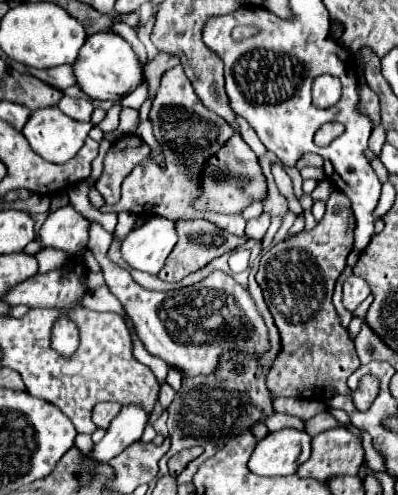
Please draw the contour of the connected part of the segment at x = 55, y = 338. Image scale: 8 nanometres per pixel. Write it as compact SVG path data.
M60 317L52 329L52 349L64 357L70 357L78 349L78 329L66 317Z

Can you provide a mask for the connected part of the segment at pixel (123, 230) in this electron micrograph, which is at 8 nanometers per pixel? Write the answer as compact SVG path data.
M124 211L124 213L118 213L118 225L116 225L116 231L114 231L114 235L118 237L118 239L124 239L130 231L132 231L132 227L134 227L134 219L136 215L134 213L128 213L128 211Z

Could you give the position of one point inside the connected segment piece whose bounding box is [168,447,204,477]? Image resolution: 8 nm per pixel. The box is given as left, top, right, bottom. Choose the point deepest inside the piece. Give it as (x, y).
(177, 463)

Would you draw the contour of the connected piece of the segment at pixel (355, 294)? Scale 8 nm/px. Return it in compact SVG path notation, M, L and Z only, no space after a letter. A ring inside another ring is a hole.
M350 275L350 277L344 281L344 297L342 297L342 303L344 303L344 307L352 313L370 293L372 293L372 291L370 291L370 285L368 285L362 277Z

